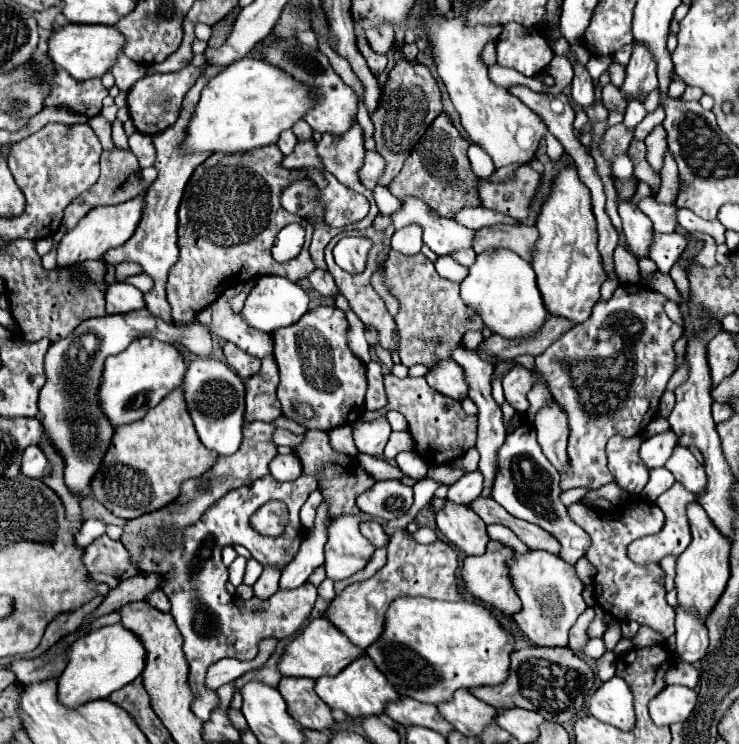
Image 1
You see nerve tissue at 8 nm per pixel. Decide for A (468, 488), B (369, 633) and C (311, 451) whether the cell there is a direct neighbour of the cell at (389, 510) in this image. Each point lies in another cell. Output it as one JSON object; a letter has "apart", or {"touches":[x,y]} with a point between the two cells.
{"A":"apart","B":{"touches":[407,510]},"C":{"touches":[362,493]}}

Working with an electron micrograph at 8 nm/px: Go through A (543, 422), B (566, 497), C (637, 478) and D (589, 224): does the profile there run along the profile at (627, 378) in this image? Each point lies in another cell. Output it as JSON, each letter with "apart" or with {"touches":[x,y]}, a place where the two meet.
{"A":{"touches":[568,436]},"B":{"touches":[577,487]},"C":{"touches":[605,450]},"D":{"touches":[589,314]}}

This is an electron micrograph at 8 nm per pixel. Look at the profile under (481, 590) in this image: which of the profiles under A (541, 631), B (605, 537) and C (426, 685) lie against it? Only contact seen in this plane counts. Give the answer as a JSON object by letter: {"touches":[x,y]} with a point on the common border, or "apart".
{"A":{"touches":[513,585]},"B":"apart","C":{"touches":[487,608]}}

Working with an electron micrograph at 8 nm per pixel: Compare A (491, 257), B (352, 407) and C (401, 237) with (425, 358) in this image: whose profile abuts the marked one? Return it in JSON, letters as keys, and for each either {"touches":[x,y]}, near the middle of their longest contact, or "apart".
{"A":{"touches":[469,306]},"B":"apart","C":{"touches":[404,253]}}

